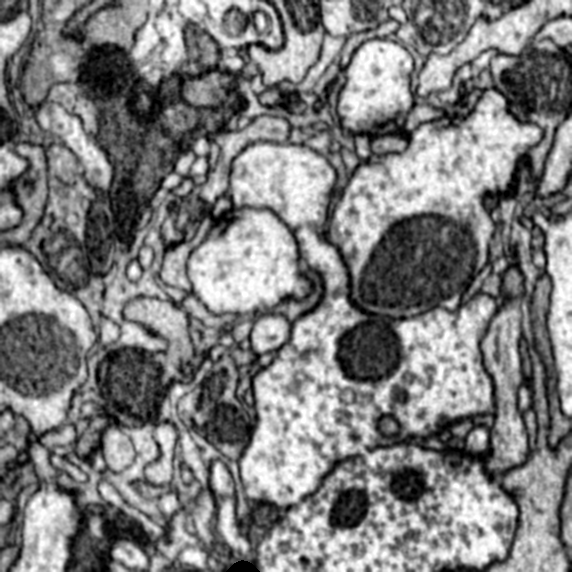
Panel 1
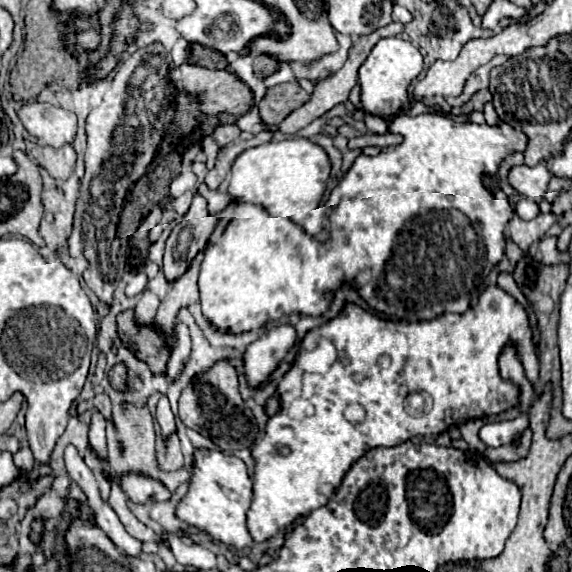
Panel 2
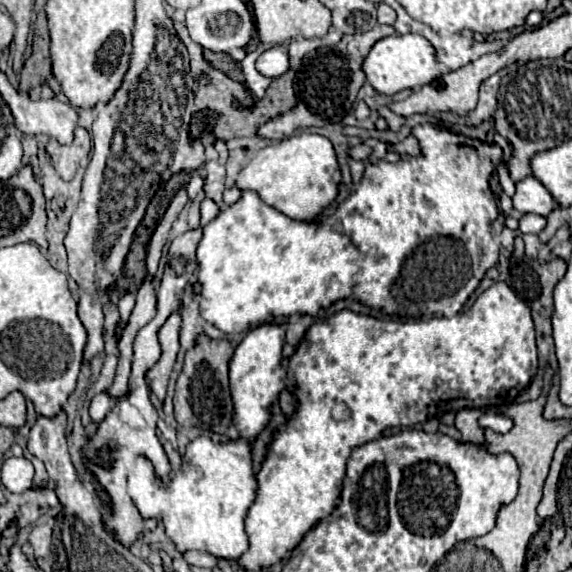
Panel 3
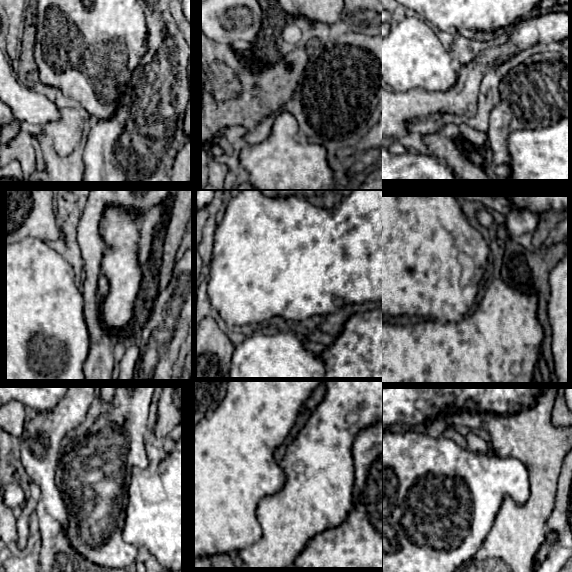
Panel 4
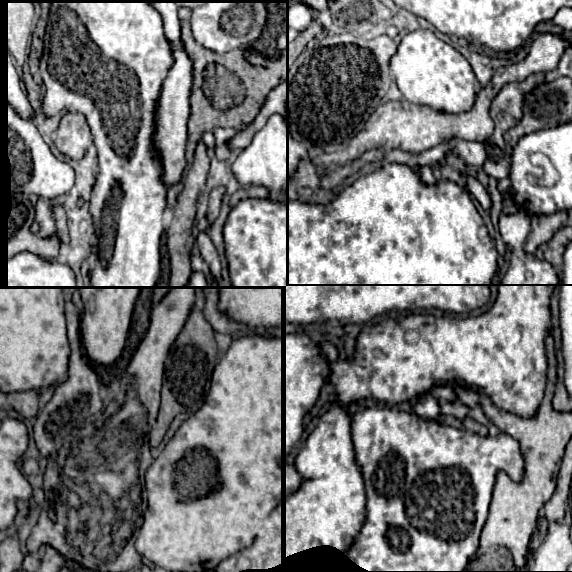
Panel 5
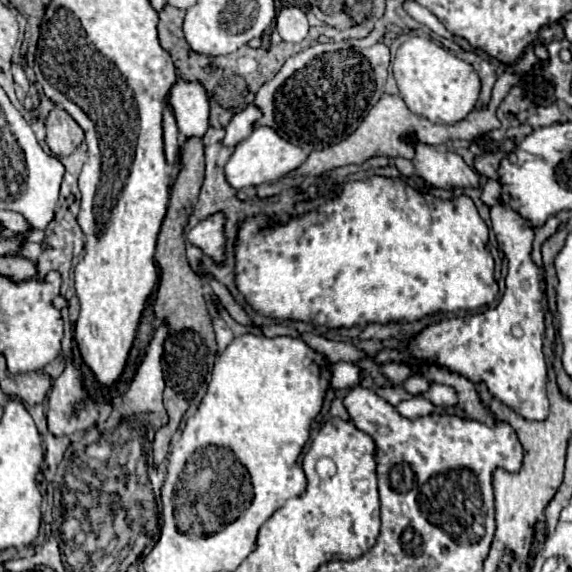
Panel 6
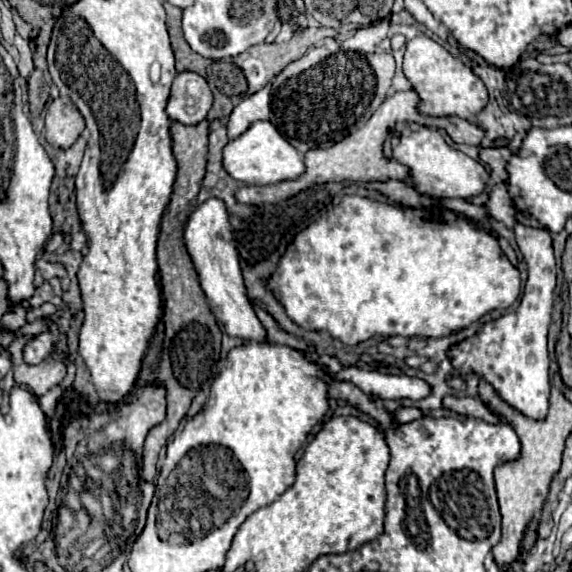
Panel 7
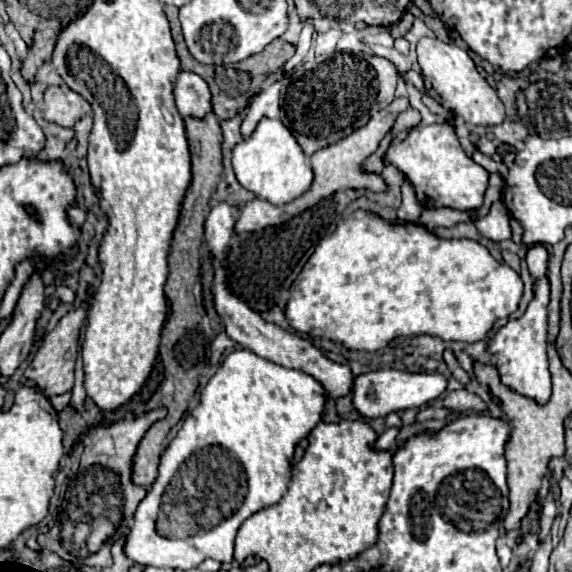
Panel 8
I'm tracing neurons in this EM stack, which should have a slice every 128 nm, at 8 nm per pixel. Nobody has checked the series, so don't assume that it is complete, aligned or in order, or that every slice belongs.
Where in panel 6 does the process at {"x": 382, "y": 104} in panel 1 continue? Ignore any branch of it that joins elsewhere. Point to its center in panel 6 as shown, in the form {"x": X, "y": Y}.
{"x": 440, "y": 88}

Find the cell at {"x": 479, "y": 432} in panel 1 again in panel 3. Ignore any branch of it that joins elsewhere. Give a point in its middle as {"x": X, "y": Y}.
{"x": 498, "y": 423}

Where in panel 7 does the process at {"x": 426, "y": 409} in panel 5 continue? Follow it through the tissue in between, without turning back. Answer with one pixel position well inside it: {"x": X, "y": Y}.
{"x": 409, "y": 414}

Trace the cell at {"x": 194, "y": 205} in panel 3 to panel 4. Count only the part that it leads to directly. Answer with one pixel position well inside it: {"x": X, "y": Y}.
{"x": 203, "y": 214}

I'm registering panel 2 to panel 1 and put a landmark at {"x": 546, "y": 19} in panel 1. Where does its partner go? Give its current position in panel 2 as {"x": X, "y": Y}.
{"x": 541, "y": 20}

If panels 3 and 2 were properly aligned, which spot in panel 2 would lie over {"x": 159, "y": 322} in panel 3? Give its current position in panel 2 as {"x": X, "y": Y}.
{"x": 161, "y": 326}

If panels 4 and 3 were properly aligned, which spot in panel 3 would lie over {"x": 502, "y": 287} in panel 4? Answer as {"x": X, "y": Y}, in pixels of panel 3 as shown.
{"x": 512, "y": 286}

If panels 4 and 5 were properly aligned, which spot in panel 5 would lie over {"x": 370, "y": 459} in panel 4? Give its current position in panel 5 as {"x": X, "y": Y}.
{"x": 366, "y": 463}

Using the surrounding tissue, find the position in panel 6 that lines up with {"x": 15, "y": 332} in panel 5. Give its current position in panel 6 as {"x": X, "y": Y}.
{"x": 13, "y": 325}

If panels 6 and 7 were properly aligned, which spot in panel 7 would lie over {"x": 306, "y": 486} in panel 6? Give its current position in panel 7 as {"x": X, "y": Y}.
{"x": 301, "y": 481}

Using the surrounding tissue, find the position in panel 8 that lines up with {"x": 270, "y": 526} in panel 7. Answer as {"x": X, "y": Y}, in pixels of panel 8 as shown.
{"x": 273, "y": 529}

